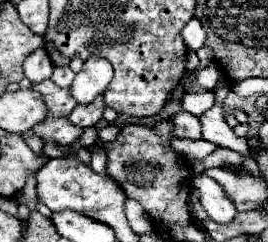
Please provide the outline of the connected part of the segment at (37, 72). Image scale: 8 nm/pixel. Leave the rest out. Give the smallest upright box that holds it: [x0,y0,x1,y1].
[23,49,53,83]

